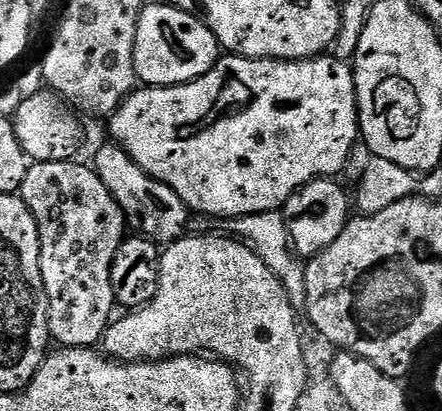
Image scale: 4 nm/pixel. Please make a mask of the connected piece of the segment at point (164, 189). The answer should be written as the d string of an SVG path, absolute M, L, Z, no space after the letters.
M107 142L95 154L92 167L104 182L104 186L108 186L108 190L116 198L120 210L126 216L126 223L131 229L137 230L141 235L147 236L162 246L174 243L180 232L177 208L181 209L183 203L172 189L152 179L143 168L139 168L138 163L123 148L119 148L113 142Z

